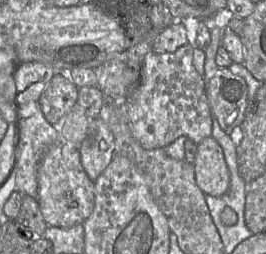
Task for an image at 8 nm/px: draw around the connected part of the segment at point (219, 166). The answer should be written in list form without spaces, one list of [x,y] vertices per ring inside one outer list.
[[[209,136],[197,144],[195,182],[204,195],[220,197],[230,186],[230,173],[219,143]]]

